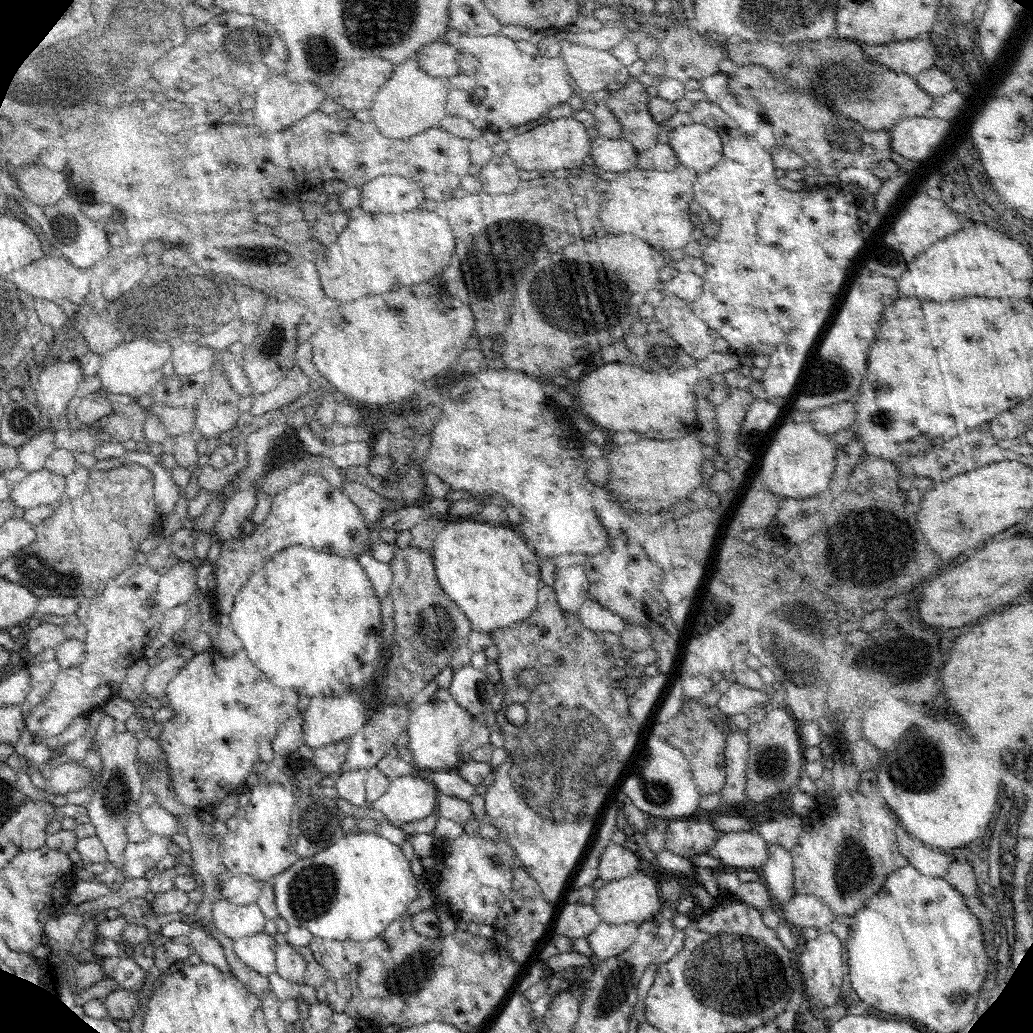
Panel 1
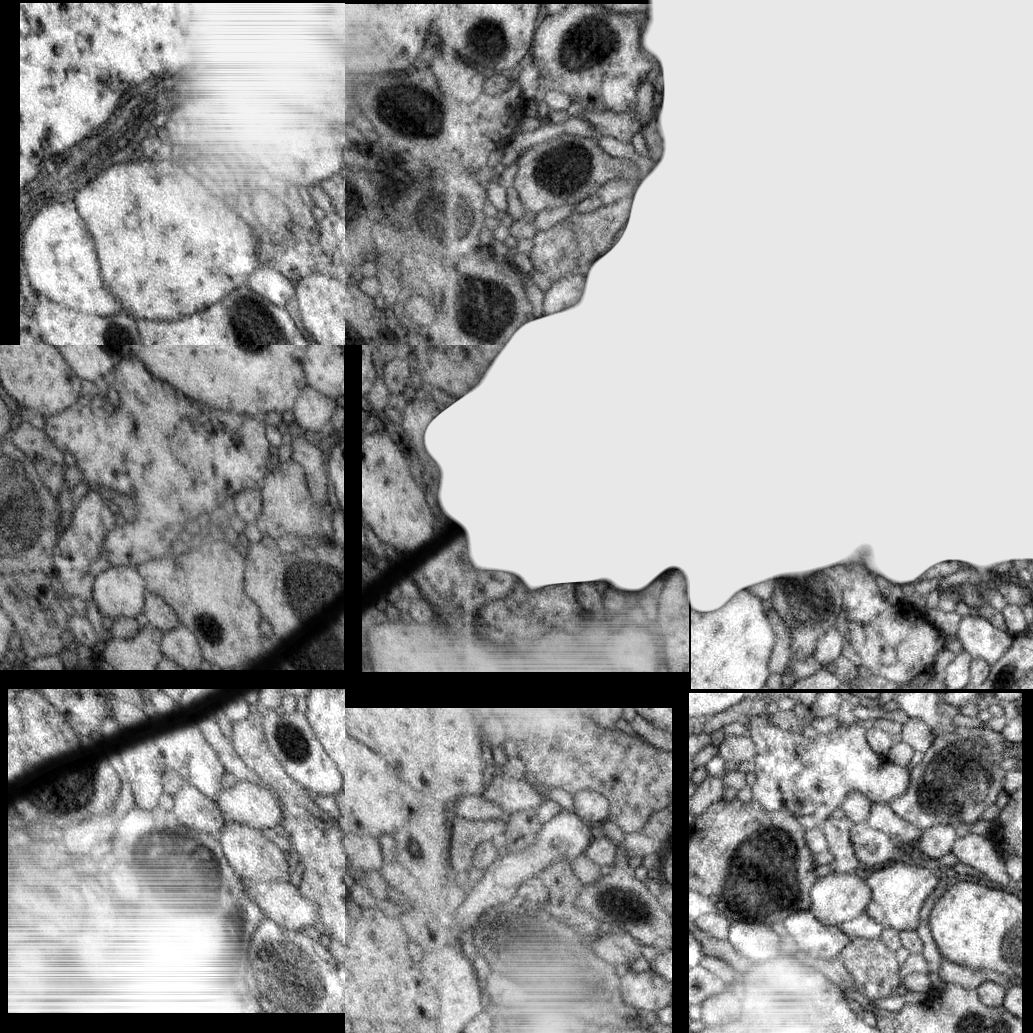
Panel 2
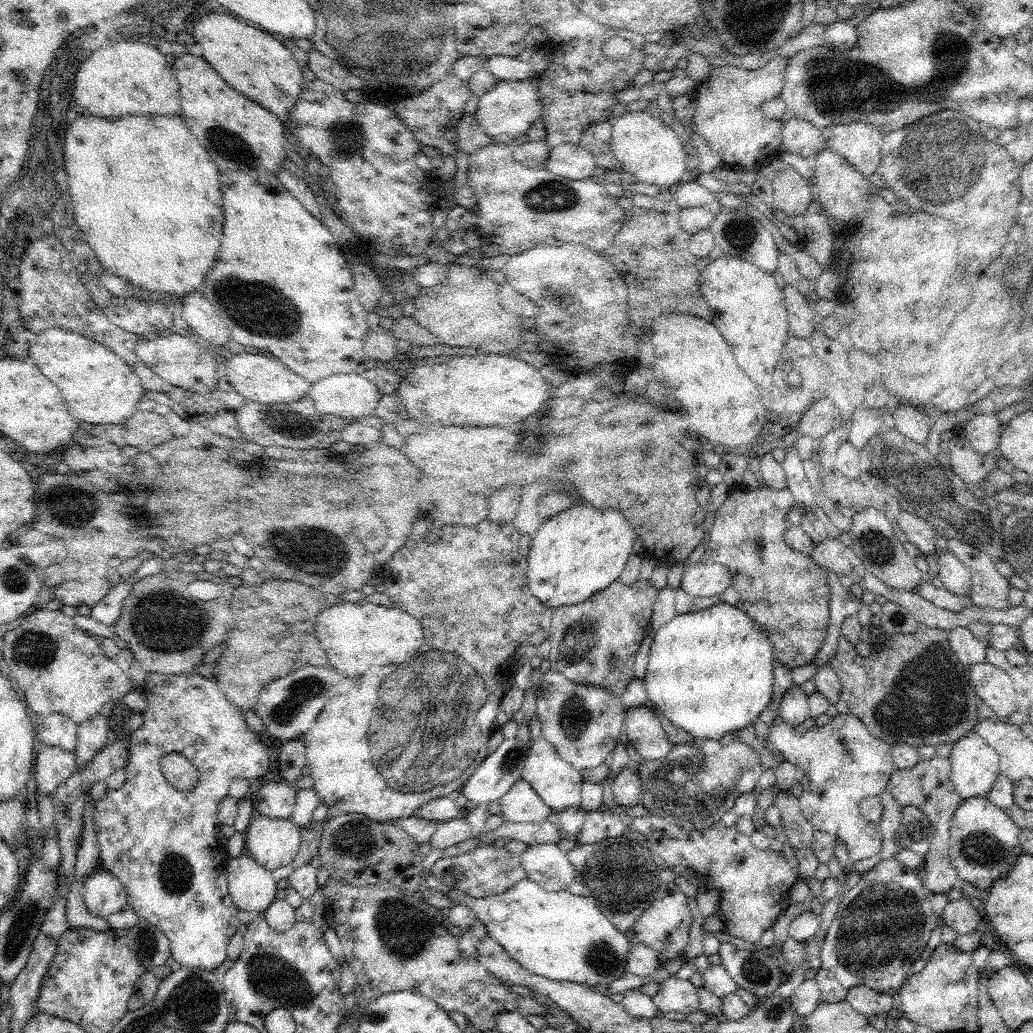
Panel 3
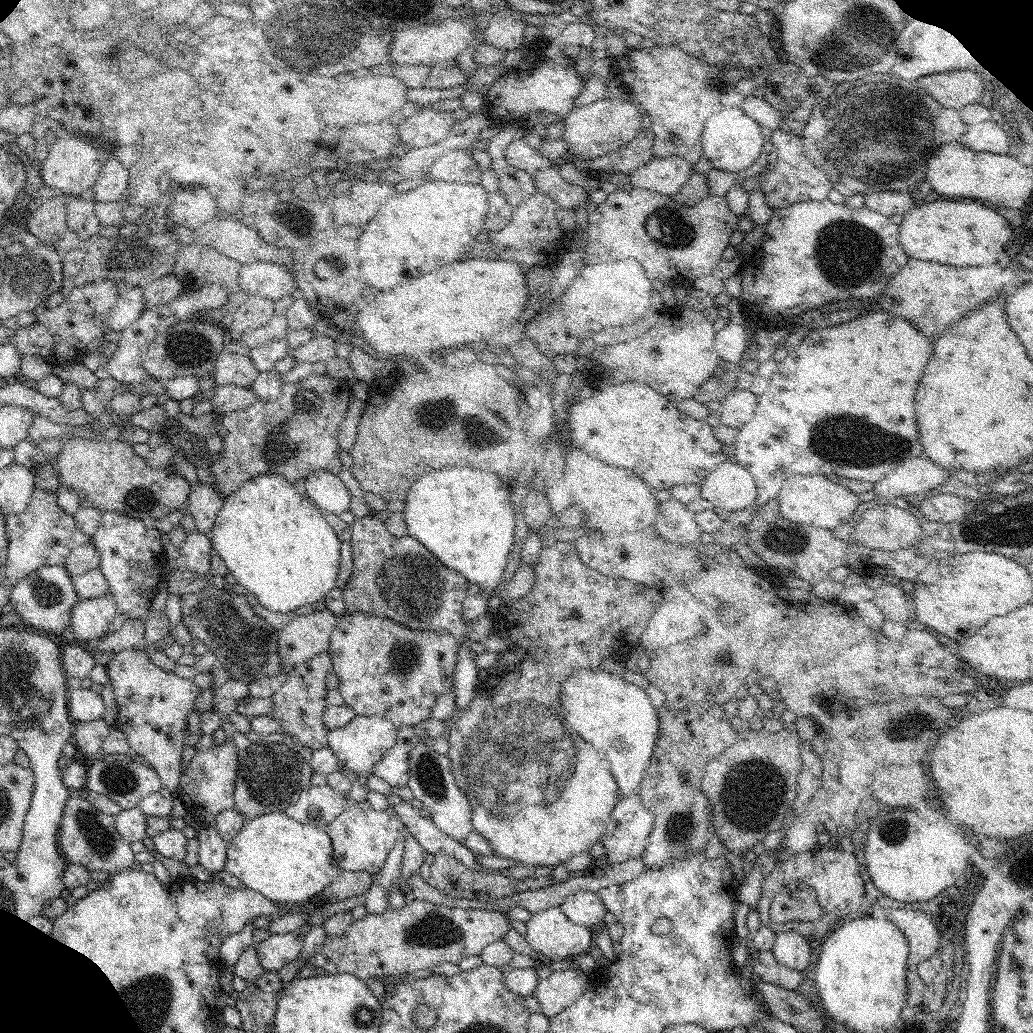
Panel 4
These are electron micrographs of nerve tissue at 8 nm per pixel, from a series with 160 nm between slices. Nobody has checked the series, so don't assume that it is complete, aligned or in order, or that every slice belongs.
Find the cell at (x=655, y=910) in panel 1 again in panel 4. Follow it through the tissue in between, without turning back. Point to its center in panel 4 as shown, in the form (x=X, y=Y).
(x=550, y=935)

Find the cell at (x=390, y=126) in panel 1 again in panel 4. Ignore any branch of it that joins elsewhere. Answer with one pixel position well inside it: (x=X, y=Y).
(x=425, y=126)

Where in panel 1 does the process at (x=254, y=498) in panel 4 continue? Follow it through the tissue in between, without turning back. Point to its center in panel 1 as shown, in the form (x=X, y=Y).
(x=308, y=623)

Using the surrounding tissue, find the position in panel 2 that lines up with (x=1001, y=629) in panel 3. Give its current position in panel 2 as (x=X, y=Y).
(x=710, y=972)

